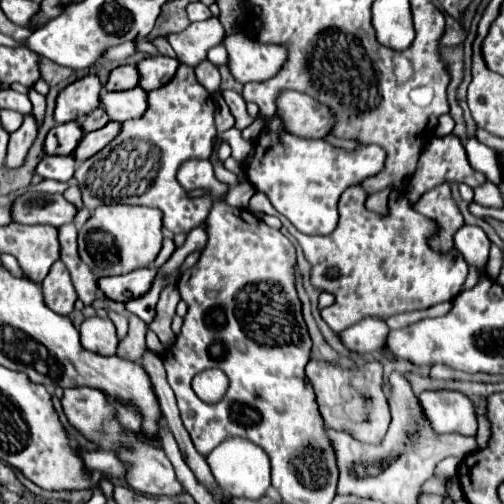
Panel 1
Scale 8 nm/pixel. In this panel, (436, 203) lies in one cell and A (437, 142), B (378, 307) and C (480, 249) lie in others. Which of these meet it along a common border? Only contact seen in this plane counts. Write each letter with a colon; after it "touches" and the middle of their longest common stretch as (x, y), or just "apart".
A: touches (430, 189)
B: touches (435, 234)
C: touches (453, 234)

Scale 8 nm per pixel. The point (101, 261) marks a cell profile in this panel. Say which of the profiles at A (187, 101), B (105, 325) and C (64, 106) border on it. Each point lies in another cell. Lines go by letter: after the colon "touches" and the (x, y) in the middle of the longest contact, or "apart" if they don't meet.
A: touches (133, 205)
B: apart
C: apart

